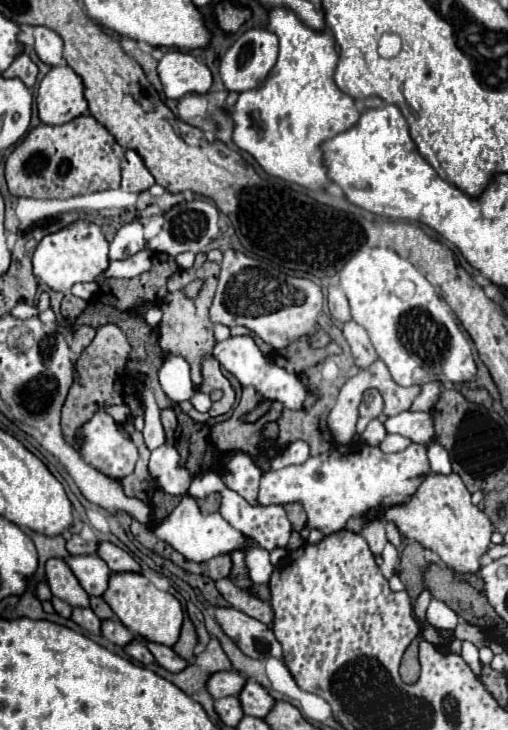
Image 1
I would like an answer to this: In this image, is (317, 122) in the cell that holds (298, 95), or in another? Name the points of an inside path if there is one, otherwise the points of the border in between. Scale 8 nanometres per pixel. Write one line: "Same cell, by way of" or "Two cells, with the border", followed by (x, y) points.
Same cell, by way of (311, 105)

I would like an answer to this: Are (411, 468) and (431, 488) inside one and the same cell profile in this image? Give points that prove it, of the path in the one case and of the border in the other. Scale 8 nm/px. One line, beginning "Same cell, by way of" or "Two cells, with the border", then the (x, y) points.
Two cells, with the border (393, 504), (408, 501), (419, 489), (423, 480), (432, 473)

